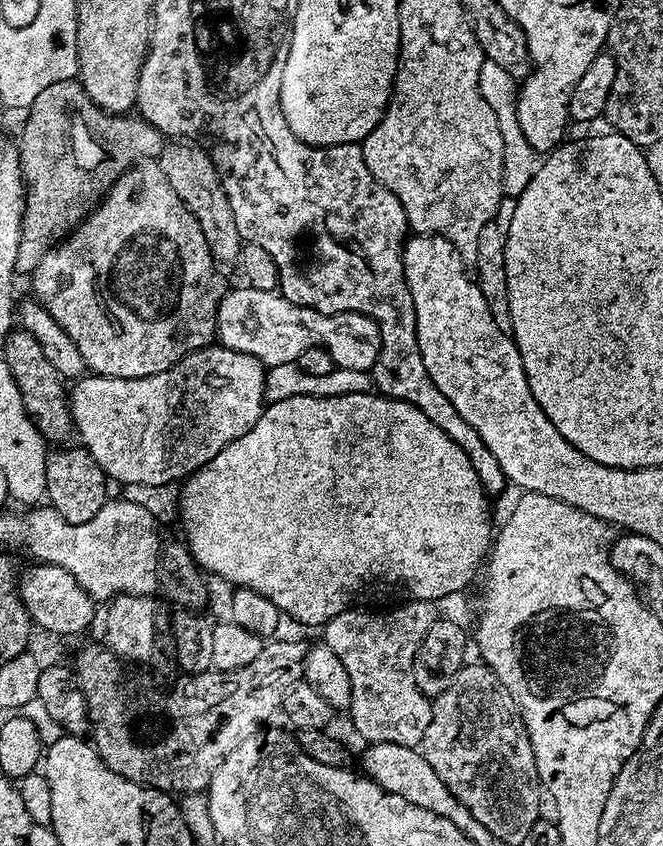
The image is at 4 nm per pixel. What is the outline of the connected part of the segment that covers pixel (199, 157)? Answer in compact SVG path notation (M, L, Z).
M176 142L173 144L176 145L173 148L171 145L167 149L162 160L162 167L170 186L178 194L180 201L188 207L190 214L194 214L217 261L239 261L242 241L238 234L238 226L234 226L234 214L230 210L230 202L226 198L226 190L220 181L216 163L205 149L204 152L200 149L203 147L197 146L195 143Z

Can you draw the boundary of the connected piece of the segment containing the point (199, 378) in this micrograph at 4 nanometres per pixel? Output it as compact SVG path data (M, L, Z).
M209 346L191 352L170 370L146 378L85 374L71 385L67 395L72 423L78 436L80 432L79 443L102 466L109 481L117 480L120 486L162 486L191 476L251 430L266 407L266 378L266 366L258 358L223 346Z

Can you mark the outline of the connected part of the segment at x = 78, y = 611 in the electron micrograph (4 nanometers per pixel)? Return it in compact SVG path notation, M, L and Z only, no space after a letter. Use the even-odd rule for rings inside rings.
M37 563L32 567L36 568L19 577L18 591L33 625L37 629L45 628L56 636L76 636L79 632L86 631L96 616L97 605L92 597L86 594L86 590L78 586L74 574L53 564Z

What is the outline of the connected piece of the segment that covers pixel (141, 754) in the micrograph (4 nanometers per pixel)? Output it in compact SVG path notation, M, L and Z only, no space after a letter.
M280 639L265 643L262 654L258 654L250 666L242 666L242 670L181 675L168 696L151 680L151 675L140 677L135 667L129 666L103 643L86 645L76 656L74 671L88 707L90 740L96 753L114 774L135 784L166 793L203 793L211 786L214 774L218 774L226 758L230 758L246 738L261 731L267 725L264 723L283 709L286 694L304 680L304 660L308 657L309 645L300 640Z

